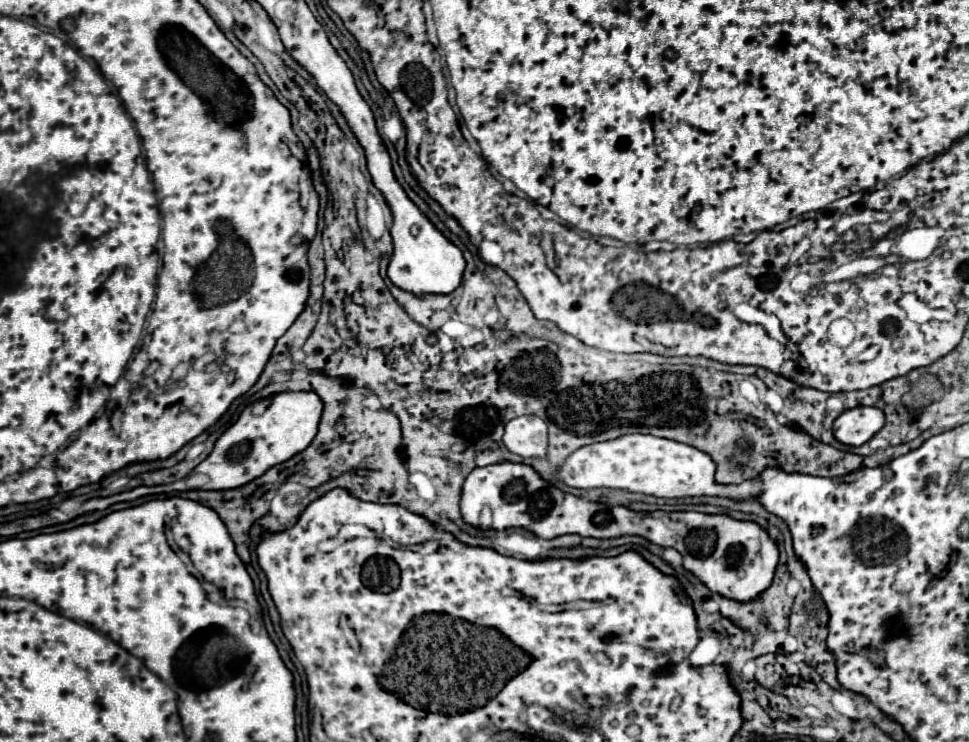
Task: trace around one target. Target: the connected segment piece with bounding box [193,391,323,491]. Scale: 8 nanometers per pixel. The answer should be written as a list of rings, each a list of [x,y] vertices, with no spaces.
[[[287,391],[273,395],[269,407],[261,417],[251,417],[251,407],[247,407],[241,413],[239,421],[217,439],[215,449],[209,453],[209,457],[193,469],[193,475],[207,475],[207,483],[203,485],[207,491],[225,491],[247,485],[273,465],[279,465],[301,453],[315,437],[321,413],[323,403],[313,391]]]

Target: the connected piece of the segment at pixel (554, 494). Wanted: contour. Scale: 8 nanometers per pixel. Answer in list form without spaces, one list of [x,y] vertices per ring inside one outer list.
[[[497,463],[477,467],[469,473],[461,495],[463,521],[479,527],[483,507],[491,509],[491,529],[495,531],[523,527],[541,539],[553,539],[567,533],[595,539],[639,535],[659,547],[673,547],[683,555],[683,567],[687,571],[691,571],[713,593],[733,601],[753,601],[769,589],[779,561],[777,545],[757,523],[695,511],[637,513],[627,507],[607,507],[601,503],[581,501],[579,497],[549,485],[525,463]]]

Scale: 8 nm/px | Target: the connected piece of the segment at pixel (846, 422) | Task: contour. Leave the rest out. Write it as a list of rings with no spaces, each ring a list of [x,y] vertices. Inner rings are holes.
[[[857,407],[843,411],[833,423],[833,435],[843,445],[859,447],[881,431],[885,415],[877,407]]]

